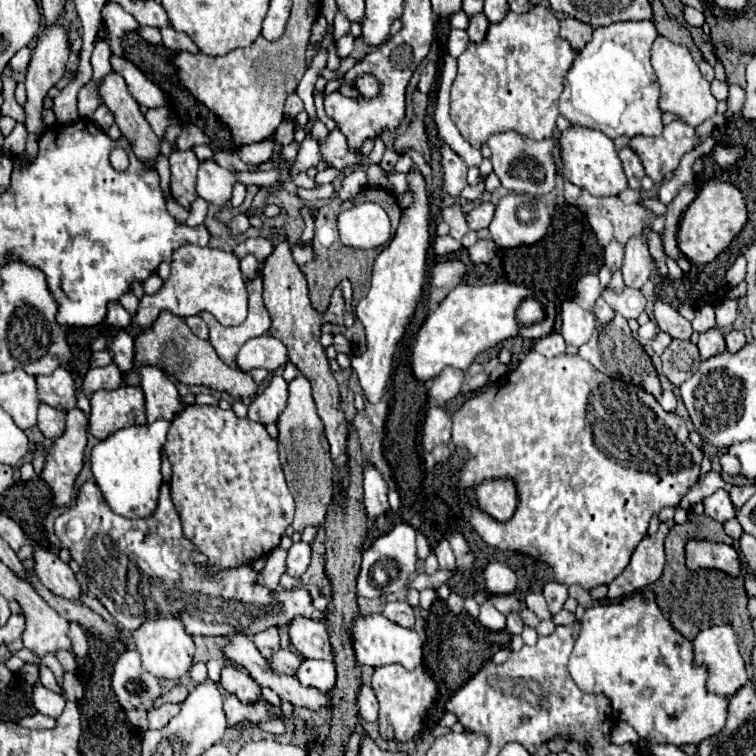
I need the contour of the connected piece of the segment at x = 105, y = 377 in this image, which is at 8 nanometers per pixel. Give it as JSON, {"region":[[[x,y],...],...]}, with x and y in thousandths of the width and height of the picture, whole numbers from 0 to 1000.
{"region":[[[148,479],[148,481],[135,484],[135,487],[119,487],[114,492],[114,497],[111,497],[108,519],[119,529],[119,524],[127,516],[135,516],[135,513],[156,513],[156,511],[161,511],[161,495],[159,495],[159,487]]]}

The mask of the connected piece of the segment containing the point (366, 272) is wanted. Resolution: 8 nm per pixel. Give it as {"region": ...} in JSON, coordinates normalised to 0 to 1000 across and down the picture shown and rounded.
{"region":[[[439,262],[437,270],[431,270],[429,275],[421,278],[418,283],[418,312],[415,312],[415,344],[399,352],[399,362],[407,370],[407,381],[410,381],[410,399],[413,407],[418,413],[431,413],[434,402],[437,402],[437,392],[439,384],[450,376],[452,368],[460,368],[466,373],[466,384],[468,384],[468,402],[474,402],[474,397],[479,397],[479,392],[484,392],[484,381],[489,381],[489,354],[495,349],[495,341],[500,339],[503,328],[497,331],[471,331],[463,325],[455,325],[450,320],[450,310],[444,302],[444,288],[452,278],[463,275],[468,267],[458,265],[452,267],[450,262]]]}

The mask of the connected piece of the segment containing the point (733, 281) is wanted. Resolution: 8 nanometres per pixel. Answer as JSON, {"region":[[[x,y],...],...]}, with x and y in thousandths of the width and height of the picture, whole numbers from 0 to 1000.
{"region":[[[976,339],[974,347],[960,357],[960,370],[966,378],[976,378],[987,365],[987,344],[984,339]]]}

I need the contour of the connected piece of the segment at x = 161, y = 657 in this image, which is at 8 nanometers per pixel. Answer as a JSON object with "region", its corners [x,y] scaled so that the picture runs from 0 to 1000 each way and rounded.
{"region":[[[212,817],[212,820],[193,820],[183,833],[175,836],[177,854],[188,868],[188,884],[206,897],[235,899],[241,897],[251,881],[257,868],[257,849],[254,841],[241,831],[241,820],[235,817]]]}

